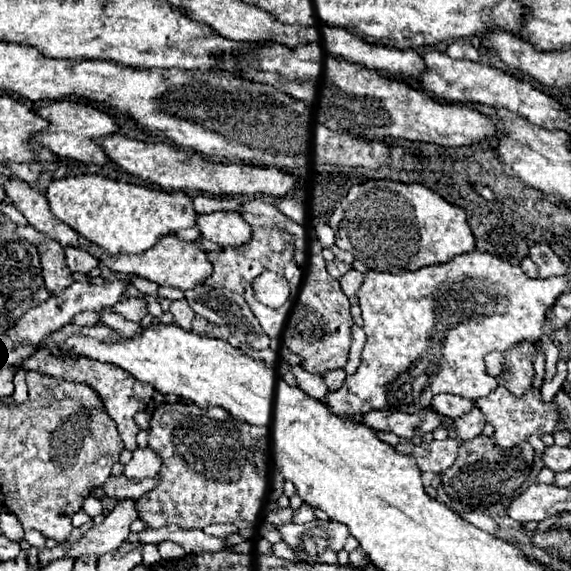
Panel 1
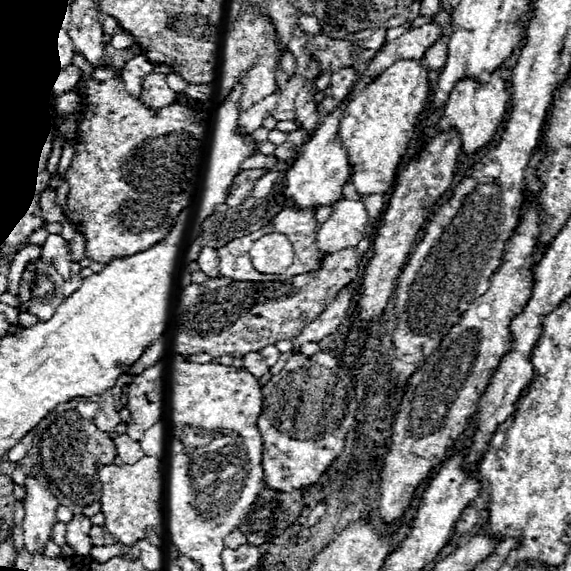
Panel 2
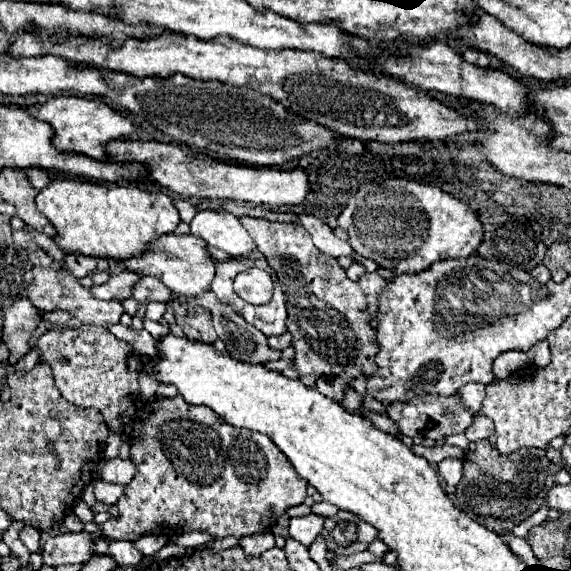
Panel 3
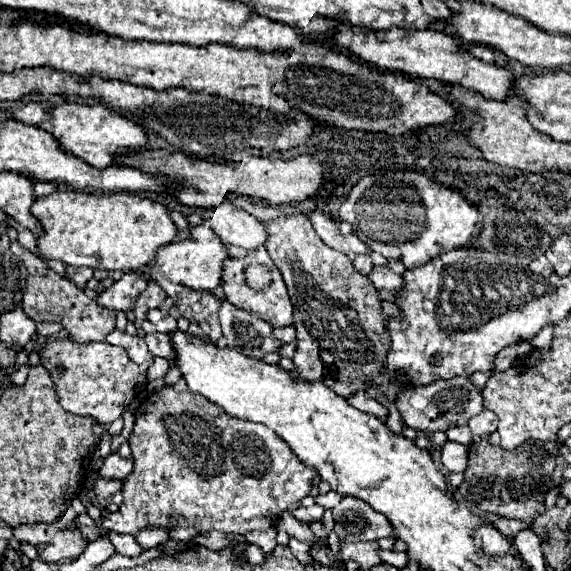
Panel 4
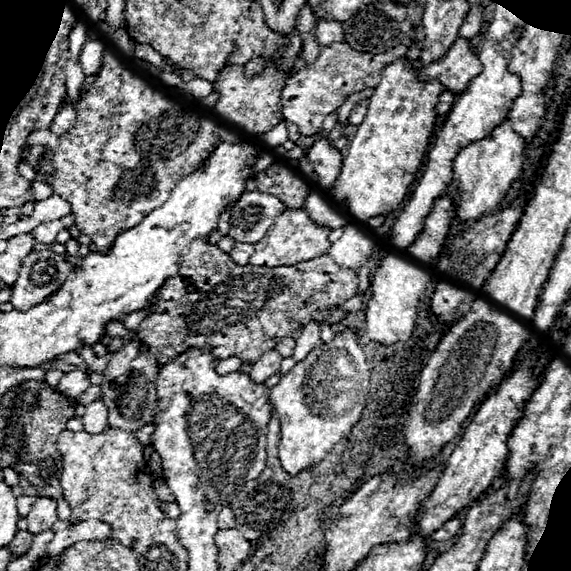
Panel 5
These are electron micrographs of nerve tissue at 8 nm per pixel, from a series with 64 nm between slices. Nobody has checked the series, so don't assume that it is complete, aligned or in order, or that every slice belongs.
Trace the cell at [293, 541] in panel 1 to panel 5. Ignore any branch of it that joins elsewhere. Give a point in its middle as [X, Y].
[41, 275]

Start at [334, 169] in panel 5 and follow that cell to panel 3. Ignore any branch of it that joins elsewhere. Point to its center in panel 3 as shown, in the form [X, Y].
[120, 288]

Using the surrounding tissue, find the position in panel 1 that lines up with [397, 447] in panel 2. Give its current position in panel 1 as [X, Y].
[405, 132]

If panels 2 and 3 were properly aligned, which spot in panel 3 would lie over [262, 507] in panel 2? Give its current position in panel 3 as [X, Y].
[505, 250]

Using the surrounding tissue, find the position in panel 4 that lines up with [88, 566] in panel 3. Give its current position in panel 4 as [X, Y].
[92, 558]

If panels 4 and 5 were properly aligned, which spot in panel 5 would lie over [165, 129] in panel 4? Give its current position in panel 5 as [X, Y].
[470, 233]

